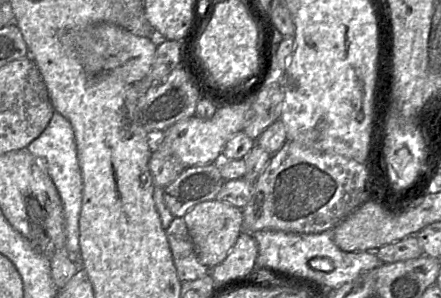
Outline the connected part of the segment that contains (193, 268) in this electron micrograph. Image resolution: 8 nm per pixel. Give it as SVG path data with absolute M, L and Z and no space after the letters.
M174 217L165 230L170 245L177 276L181 282L204 277L210 270L197 258L187 225L181 217Z

